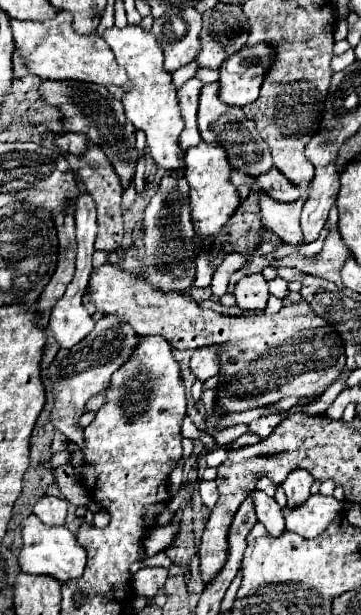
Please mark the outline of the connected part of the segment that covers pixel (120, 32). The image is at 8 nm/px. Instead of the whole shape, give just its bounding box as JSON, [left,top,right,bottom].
[103,24,183,170]

